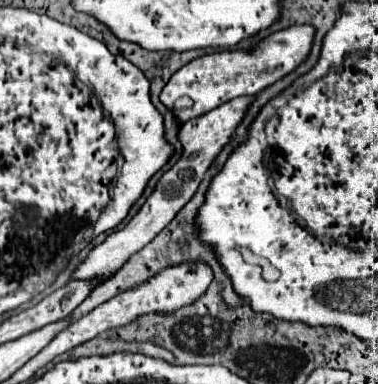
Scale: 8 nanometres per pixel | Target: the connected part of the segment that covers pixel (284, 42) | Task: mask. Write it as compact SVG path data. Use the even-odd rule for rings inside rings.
M295 25L283 31L277 31L263 39L255 51L245 53L245 51L221 51L213 55L203 55L185 67L181 67L165 85L161 93L161 103L167 105L175 115L179 123L185 123L193 117L199 117L221 103L227 103L235 97L241 95L257 95L265 87L277 83L291 71L295 71L311 53L313 47L313 27L311 25ZM179 97L189 97L193 101L191 107L187 109L177 109L175 111L175 101Z

